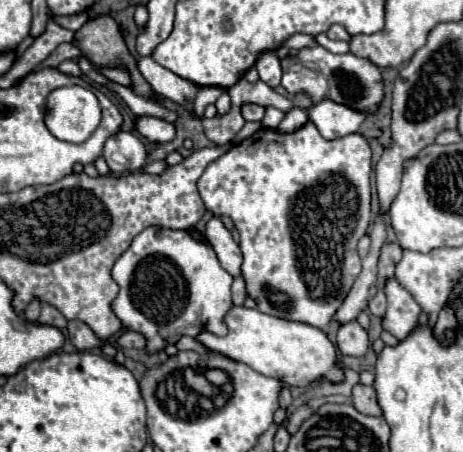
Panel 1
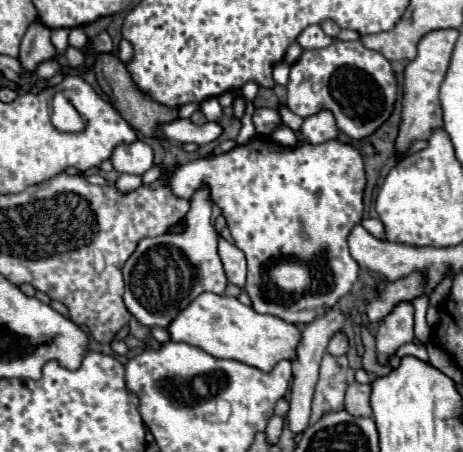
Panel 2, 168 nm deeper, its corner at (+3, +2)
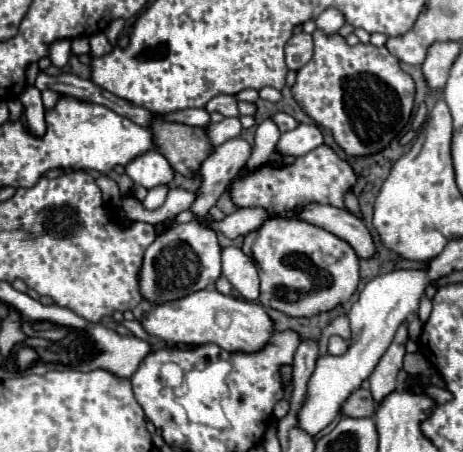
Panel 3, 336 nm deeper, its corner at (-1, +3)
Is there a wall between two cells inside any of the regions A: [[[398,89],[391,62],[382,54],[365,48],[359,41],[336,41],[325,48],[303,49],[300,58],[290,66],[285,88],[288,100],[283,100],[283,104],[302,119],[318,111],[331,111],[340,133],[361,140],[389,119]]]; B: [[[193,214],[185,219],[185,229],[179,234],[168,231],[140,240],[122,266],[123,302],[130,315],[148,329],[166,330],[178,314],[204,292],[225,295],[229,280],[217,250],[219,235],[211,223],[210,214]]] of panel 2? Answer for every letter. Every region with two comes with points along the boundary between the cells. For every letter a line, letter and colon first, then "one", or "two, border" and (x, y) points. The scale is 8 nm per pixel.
A: one
B: one

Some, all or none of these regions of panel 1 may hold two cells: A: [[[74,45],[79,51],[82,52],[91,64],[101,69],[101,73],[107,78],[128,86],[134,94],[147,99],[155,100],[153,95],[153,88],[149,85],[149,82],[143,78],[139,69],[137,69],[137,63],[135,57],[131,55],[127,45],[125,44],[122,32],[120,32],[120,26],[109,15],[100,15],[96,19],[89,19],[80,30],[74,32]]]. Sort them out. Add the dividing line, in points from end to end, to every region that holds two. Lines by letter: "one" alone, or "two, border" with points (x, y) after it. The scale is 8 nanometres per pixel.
A: two, border (101, 69), (122, 68), (130, 78), (128, 85)

